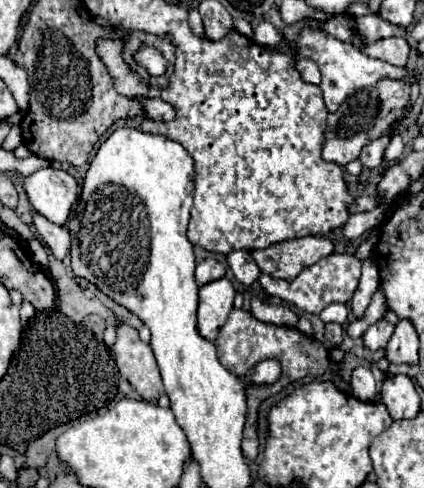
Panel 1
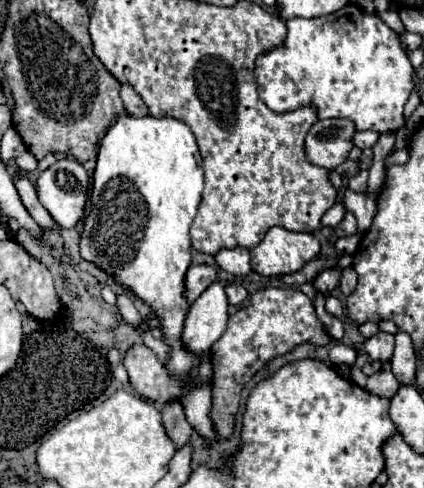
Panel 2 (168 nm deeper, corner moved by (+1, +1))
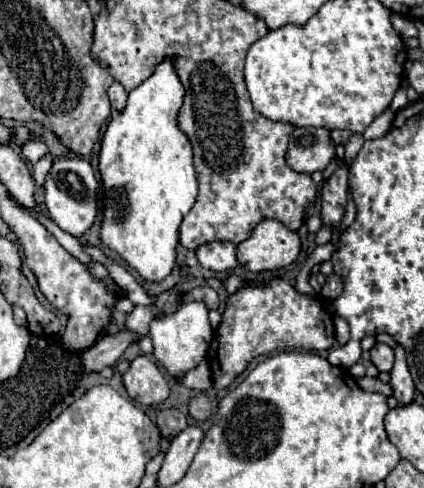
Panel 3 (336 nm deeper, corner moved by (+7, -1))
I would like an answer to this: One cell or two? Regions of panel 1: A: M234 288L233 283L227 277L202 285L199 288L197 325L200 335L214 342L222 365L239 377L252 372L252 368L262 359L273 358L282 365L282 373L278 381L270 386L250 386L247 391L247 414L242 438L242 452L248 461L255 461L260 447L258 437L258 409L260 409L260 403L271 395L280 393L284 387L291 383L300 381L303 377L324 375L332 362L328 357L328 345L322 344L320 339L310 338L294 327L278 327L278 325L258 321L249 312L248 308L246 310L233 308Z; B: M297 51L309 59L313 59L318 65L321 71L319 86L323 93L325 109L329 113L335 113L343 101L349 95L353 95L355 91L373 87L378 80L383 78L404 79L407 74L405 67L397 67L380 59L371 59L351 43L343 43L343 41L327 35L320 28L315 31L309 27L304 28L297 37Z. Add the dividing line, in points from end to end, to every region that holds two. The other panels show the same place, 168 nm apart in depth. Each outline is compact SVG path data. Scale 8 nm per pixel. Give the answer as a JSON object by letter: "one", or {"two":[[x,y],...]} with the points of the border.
{"A":{"two":[[233,308],[228,313],[225,322],[219,328],[213,341]]},"B":"one"}

